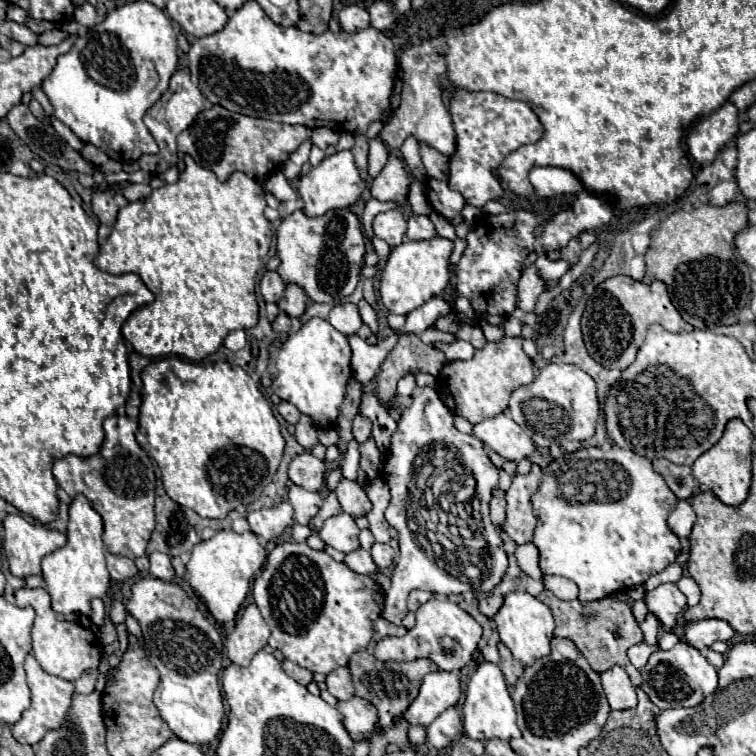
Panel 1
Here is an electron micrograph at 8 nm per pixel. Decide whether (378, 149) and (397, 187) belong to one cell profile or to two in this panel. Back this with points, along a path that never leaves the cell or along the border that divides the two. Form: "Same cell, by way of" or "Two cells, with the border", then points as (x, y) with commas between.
Two cells, with the border (370, 180), (374, 180), (380, 174), (380, 171), (382, 171), (384, 165), (388, 162), (388, 155), (390, 151)

